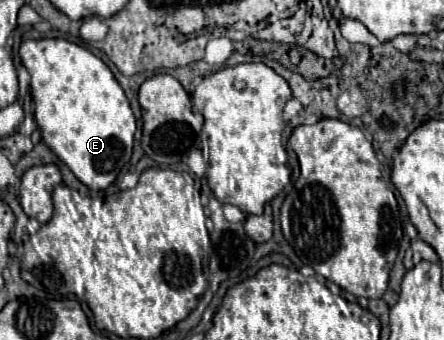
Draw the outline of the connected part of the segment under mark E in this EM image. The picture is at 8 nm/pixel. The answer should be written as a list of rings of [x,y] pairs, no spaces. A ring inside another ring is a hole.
[[[27,39],[19,47],[23,65],[31,75],[31,95],[35,103],[35,121],[41,127],[45,145],[75,173],[75,177],[89,189],[107,189],[129,163],[135,135],[135,117],[131,105],[111,73],[111,69],[89,49],[75,45],[67,39]]]

